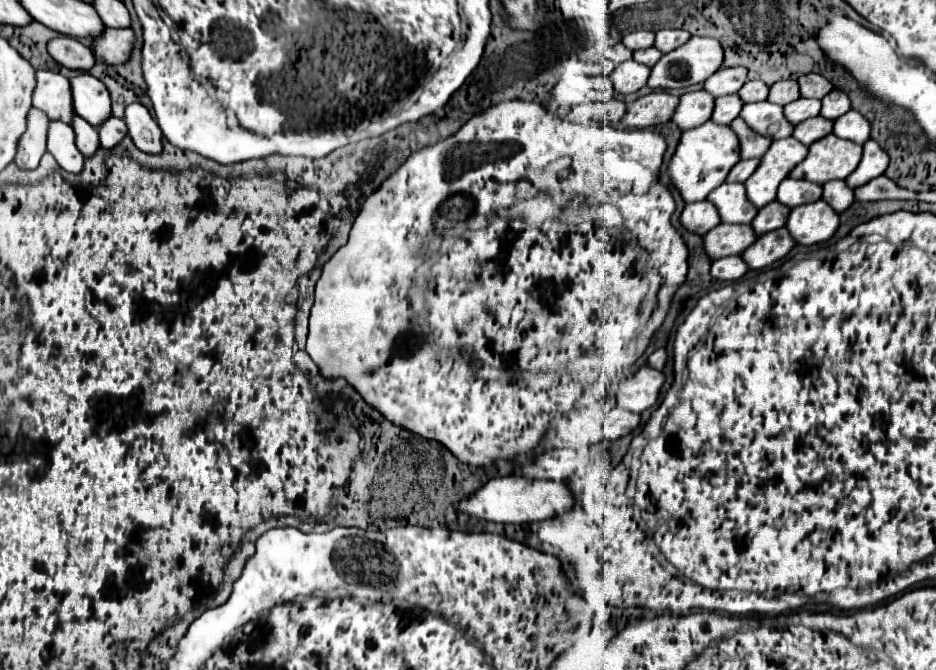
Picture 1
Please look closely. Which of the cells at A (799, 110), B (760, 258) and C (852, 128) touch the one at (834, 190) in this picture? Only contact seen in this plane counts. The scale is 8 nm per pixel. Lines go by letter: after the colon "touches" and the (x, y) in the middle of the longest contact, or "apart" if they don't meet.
A: apart
B: apart
C: apart

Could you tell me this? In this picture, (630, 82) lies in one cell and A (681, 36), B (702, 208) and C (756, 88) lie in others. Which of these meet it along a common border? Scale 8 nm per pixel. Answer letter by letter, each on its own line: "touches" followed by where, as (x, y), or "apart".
A: apart
B: apart
C: apart

